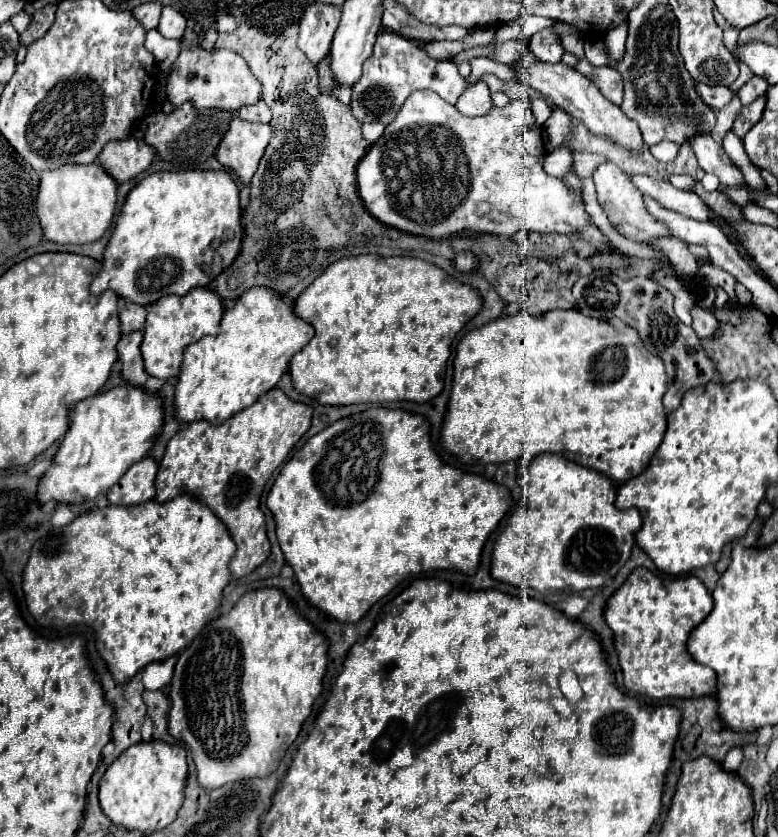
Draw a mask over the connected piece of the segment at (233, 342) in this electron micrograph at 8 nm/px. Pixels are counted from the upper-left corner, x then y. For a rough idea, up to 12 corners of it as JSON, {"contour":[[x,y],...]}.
{"contour":[[245,291],[185,347],[175,419],[221,423],[277,385],[313,335]]}

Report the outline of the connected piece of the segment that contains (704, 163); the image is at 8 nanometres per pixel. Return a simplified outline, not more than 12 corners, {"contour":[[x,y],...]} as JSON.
{"contour":[[711,135],[687,145],[705,173],[727,185],[743,181],[741,171]]}

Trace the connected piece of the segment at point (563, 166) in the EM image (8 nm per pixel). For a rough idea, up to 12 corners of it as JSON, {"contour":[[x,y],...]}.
{"contour":[[559,149],[545,157],[543,169],[551,177],[565,175],[571,153]]}

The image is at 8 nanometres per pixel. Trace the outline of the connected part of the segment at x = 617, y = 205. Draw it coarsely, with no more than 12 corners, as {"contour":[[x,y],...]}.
{"contour":[[613,163],[597,167],[597,201],[631,241],[671,237]]}

